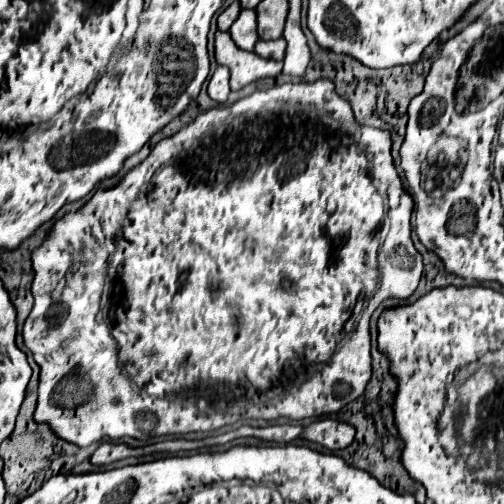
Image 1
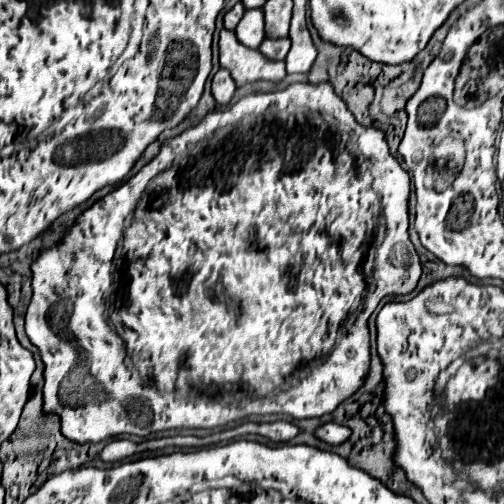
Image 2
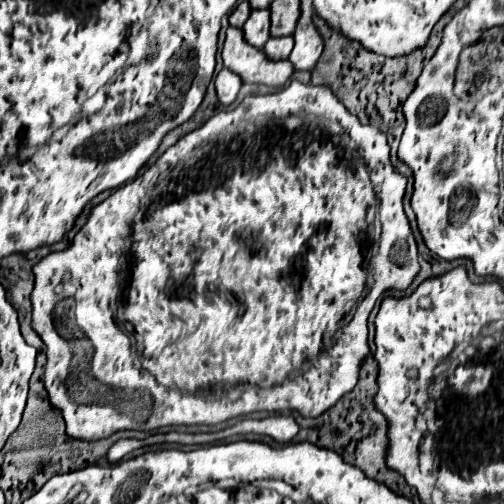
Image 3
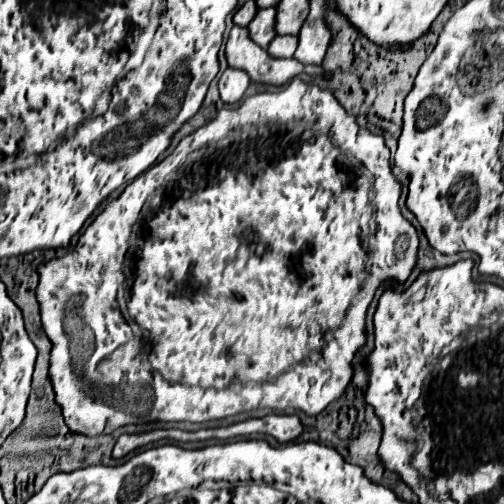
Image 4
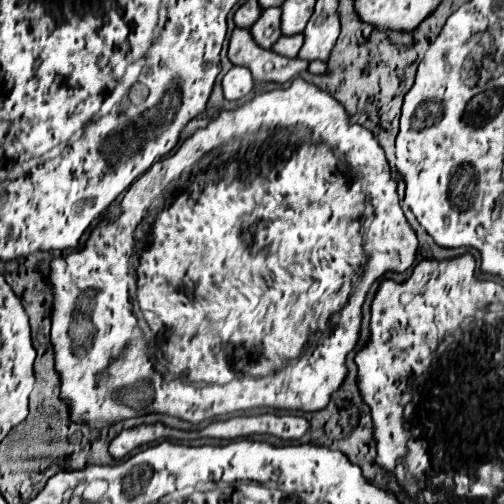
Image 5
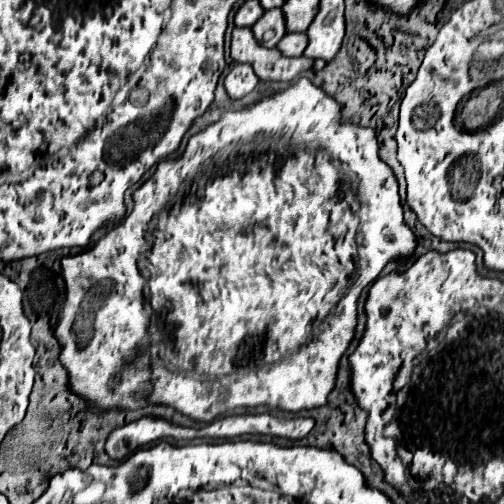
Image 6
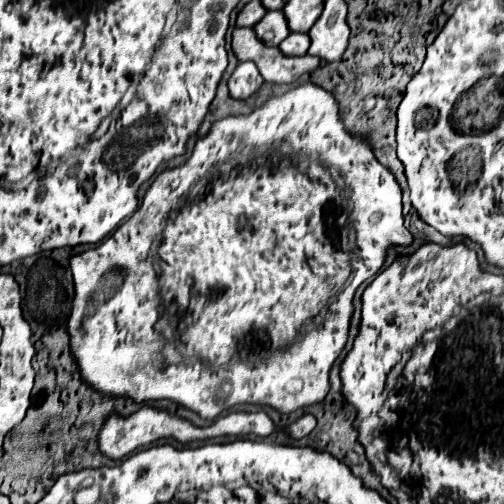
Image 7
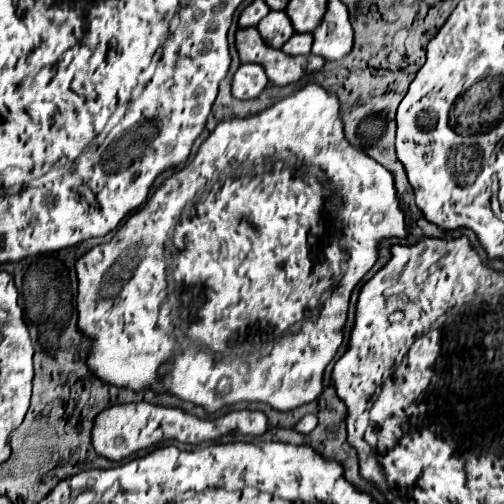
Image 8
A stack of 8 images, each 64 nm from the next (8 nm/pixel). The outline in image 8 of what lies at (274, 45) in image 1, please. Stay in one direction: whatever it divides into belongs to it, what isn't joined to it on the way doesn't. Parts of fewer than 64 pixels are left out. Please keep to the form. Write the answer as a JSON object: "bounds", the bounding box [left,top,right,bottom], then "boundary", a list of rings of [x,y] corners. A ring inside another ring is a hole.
{"bounds":[282,34,312,52],"boundary":[[[294,34],[284,46],[282,50],[288,52],[310,52],[312,48],[312,34]]]}

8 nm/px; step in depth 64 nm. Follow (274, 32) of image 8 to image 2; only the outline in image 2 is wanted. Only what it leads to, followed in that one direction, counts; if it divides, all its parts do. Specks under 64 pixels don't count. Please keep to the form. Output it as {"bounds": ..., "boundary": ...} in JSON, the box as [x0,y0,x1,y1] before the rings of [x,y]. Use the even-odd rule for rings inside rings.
{"bounds":[236,10,266,48],"boundary":[[[246,10],[244,20],[236,26],[238,40],[248,48],[258,48],[266,34],[264,34],[264,12],[262,10]]]}

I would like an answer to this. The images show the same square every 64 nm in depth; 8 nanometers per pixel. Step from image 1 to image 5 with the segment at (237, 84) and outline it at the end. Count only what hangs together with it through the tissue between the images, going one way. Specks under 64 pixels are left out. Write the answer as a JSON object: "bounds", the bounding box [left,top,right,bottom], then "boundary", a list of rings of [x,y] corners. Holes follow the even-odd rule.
{"bounds":[228,28,308,82],"boundary":[[[236,28],[230,38],[228,58],[232,64],[250,68],[254,80],[258,82],[288,82],[296,78],[300,72],[308,70],[308,60],[280,56],[272,50],[264,50],[256,46],[250,30]]]}

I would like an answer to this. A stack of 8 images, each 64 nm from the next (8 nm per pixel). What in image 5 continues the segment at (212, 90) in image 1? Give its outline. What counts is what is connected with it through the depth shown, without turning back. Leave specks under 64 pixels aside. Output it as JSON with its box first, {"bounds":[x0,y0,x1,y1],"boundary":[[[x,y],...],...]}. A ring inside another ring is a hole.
{"bounds":[222,66,254,100],"boundary":[[[232,66],[232,70],[222,78],[224,98],[226,100],[240,100],[254,88],[252,72],[244,66]]]}

